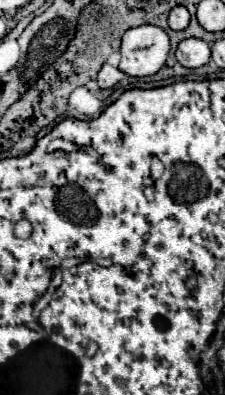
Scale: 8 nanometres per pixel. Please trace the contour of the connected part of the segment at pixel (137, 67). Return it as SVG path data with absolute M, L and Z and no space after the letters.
M156 25L132 27L122 37L120 69L132 77L146 77L160 71L170 51L170 39Z

